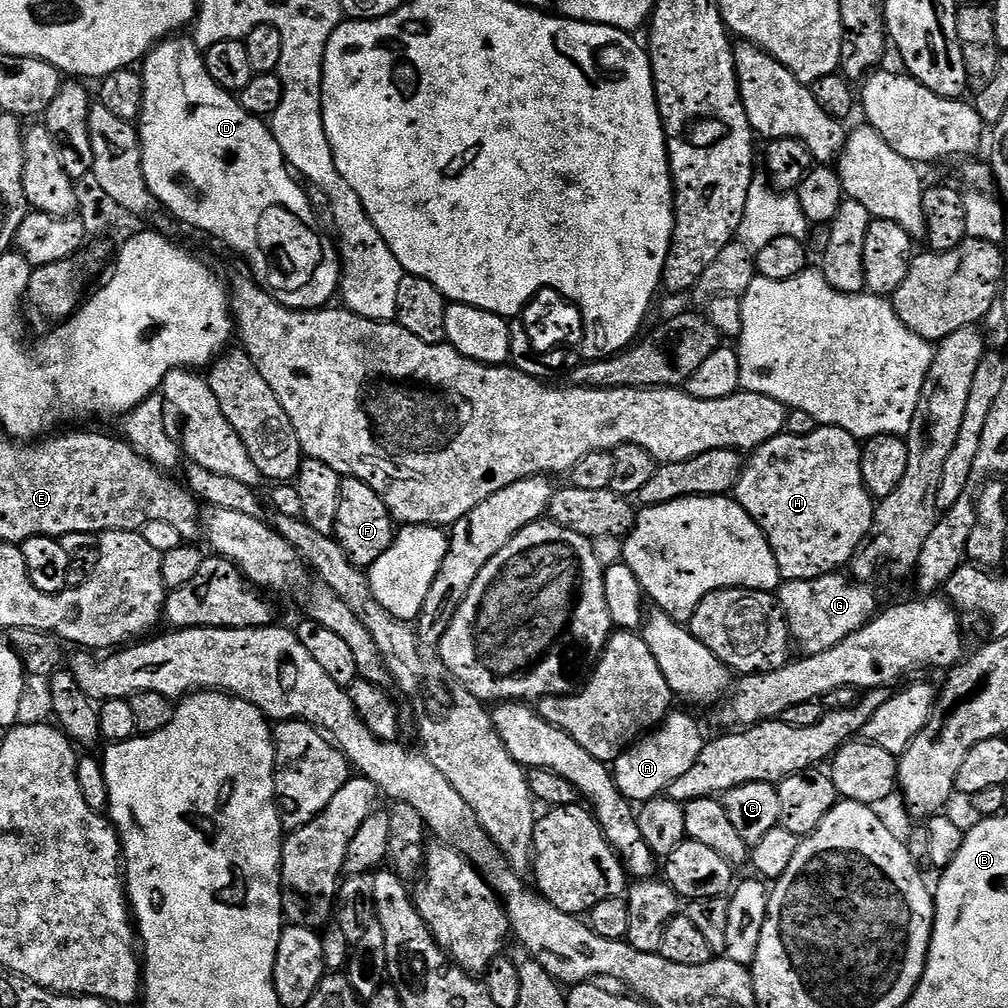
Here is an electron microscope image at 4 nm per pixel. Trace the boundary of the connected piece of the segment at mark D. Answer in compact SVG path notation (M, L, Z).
M177 35L160 41L142 61L142 77L144 82L144 97L138 124L140 133L140 149L142 150L142 170L146 174L146 184L156 198L156 203L161 209L169 208L178 219L200 232L209 232L216 240L221 240L228 248L233 248L242 259L248 263L251 279L264 288L282 306L299 308L301 310L319 310L333 303L340 287L340 254L333 237L320 228L318 218L311 209L310 199L307 198L305 185L290 171L284 160L278 142L272 136L272 129L259 116L251 116L242 110L239 99L233 93L222 90L214 78L210 78L210 70L206 70L204 52L199 48L195 39Z

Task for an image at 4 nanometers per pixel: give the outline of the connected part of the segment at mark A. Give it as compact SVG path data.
M674 710L648 735L641 737L612 764L619 792L633 804L641 804L661 795L669 783L694 766L706 743L699 724L688 714Z

